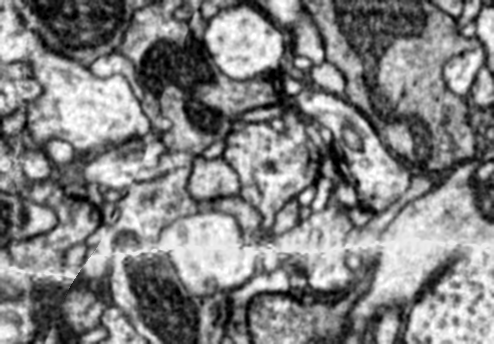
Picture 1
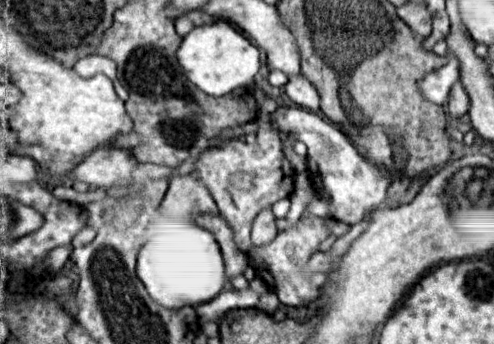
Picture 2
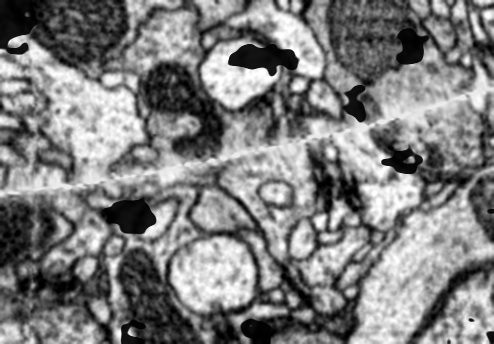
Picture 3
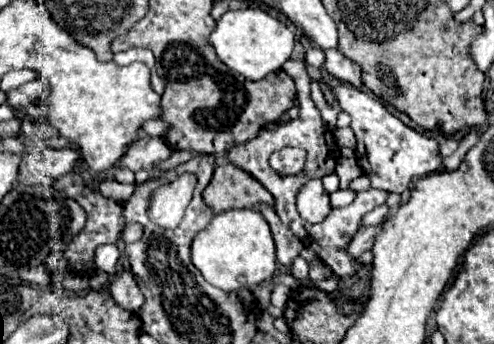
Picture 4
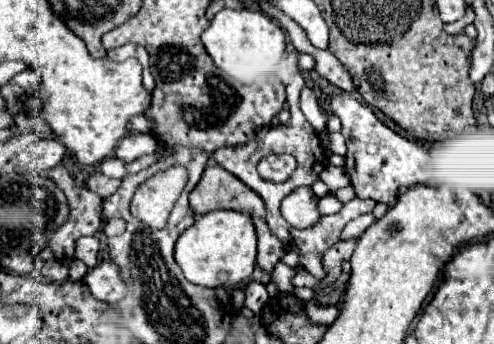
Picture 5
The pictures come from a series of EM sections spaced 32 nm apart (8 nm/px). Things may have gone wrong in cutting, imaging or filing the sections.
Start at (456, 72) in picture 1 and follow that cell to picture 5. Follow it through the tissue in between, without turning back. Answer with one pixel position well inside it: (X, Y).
(482, 59)

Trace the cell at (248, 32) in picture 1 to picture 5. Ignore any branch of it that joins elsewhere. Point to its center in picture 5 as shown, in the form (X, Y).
(244, 43)

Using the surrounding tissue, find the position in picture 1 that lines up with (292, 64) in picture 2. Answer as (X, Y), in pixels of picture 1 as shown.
(316, 47)

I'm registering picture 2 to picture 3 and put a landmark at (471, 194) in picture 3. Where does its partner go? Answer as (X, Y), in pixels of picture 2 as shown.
(438, 193)

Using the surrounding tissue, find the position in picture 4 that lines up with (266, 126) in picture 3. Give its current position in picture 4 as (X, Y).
(290, 93)

